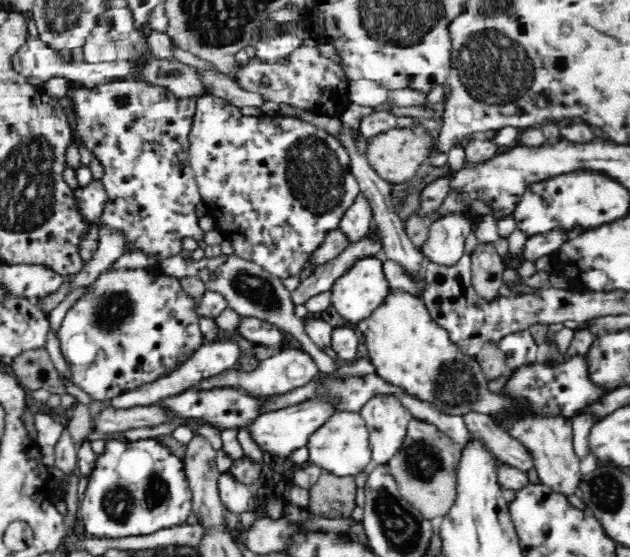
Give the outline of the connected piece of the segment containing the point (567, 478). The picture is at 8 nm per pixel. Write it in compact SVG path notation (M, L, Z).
M521 415L519 419L513 419L512 426L508 428L509 434L529 447L541 482L552 488L553 492L567 498L573 494L579 495L579 486L584 476L579 469L579 456L575 454L575 448L573 448L571 425L572 419L561 416L543 419L534 415L528 415L527 418Z

